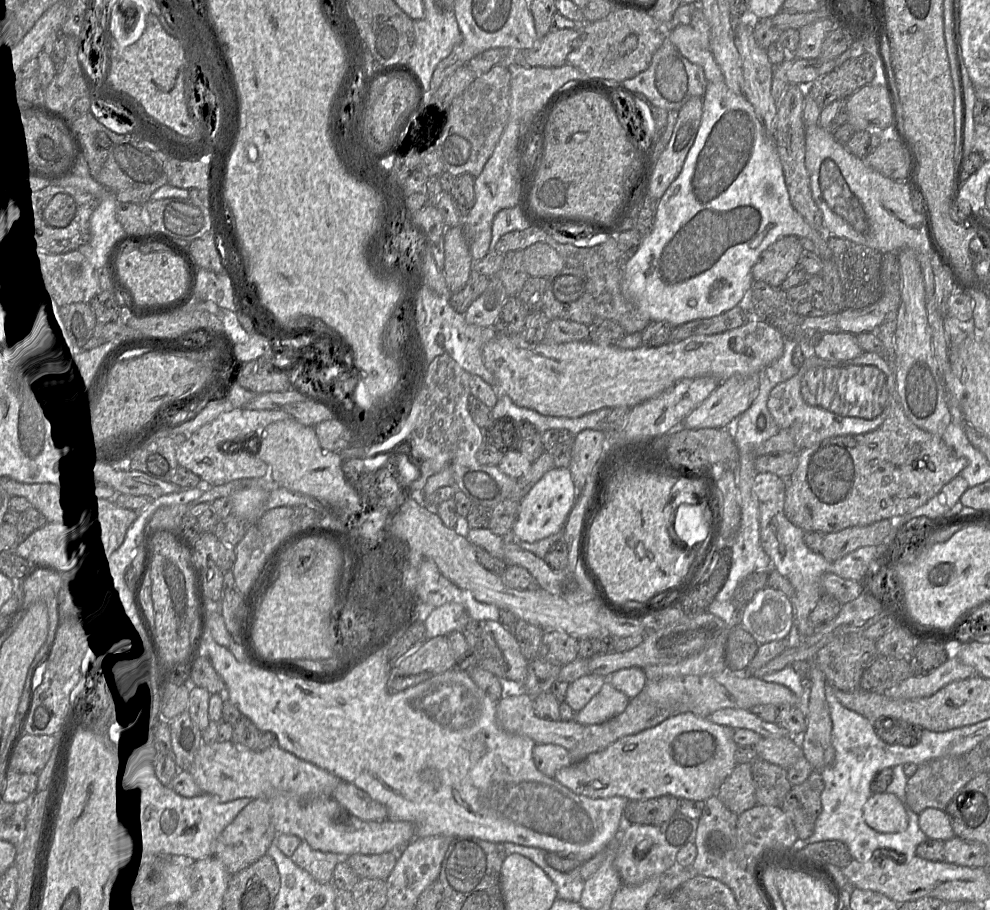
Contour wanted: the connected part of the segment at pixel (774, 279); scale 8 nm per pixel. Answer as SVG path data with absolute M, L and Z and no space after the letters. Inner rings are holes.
M784 236L768 246L752 267L753 281L762 281L780 288L787 276L797 267L803 252L800 238Z

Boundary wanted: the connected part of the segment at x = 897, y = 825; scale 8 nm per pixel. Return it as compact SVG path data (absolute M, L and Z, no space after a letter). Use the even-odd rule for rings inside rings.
M873 793L863 807L863 819L880 833L900 833L908 827L908 815L902 801L894 794Z

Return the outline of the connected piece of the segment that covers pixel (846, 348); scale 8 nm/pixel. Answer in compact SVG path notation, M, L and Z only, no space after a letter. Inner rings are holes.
M849 332L823 333L814 348L815 355L825 360L850 360L863 352L856 335Z

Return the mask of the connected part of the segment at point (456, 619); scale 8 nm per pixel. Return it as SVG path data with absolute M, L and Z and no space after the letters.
M446 603L435 608L425 620L426 639L446 636L465 629L470 621L466 609L457 603Z

